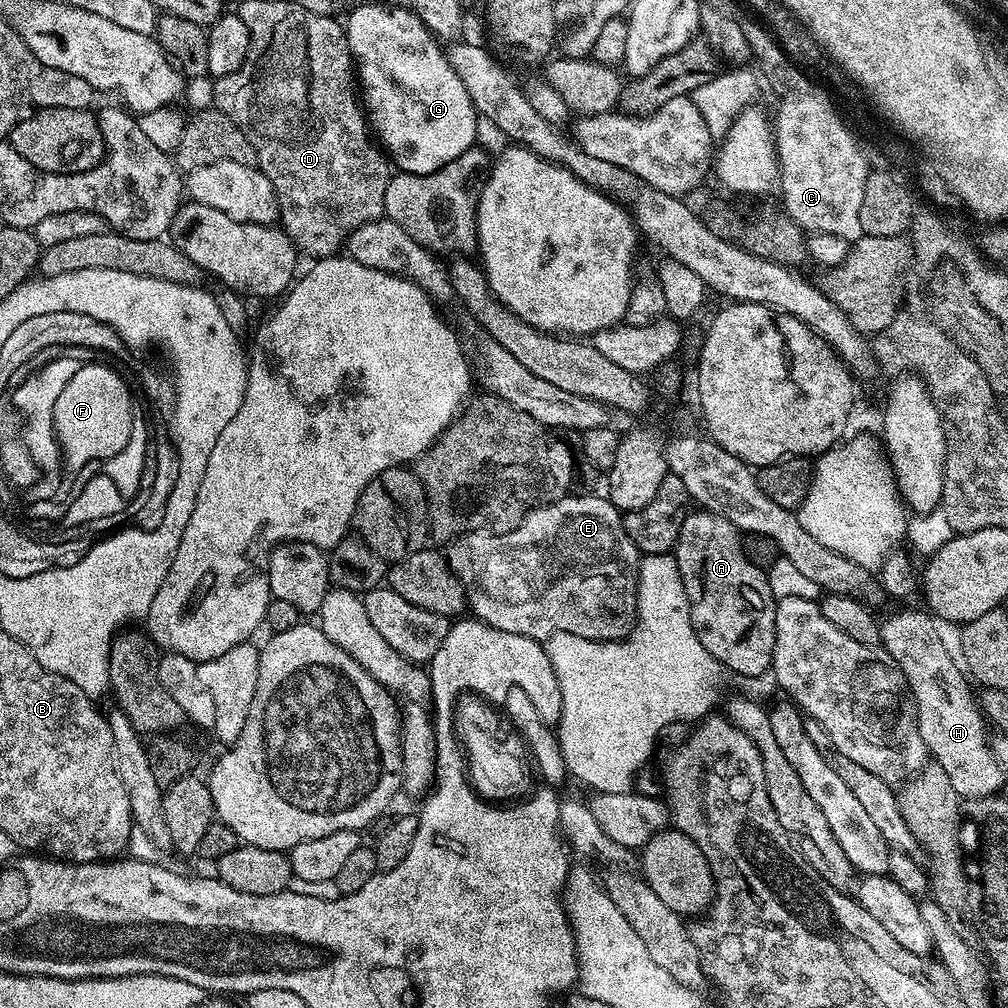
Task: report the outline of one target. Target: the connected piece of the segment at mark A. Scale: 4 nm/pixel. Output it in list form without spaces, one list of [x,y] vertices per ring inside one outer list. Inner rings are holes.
[[[689,511],[682,522],[674,555],[686,590],[692,625],[702,646],[706,646],[709,654],[719,660],[727,671],[729,668],[730,671],[744,676],[743,678],[765,675],[771,669],[774,654],[777,598],[771,593],[767,571],[749,562],[744,552],[742,532],[717,513]]]

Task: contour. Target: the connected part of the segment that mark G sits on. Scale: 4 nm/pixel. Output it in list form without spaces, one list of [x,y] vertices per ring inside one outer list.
[[[388,4],[358,5],[346,19],[348,45],[358,73],[358,84],[362,89],[371,131],[390,153],[391,163],[402,172],[430,174],[454,162],[454,158],[477,143],[478,113],[466,92],[466,86],[462,86],[462,78],[454,74],[454,66],[450,66],[445,49],[438,43],[437,37],[428,31],[415,12],[404,8],[391,8]]]

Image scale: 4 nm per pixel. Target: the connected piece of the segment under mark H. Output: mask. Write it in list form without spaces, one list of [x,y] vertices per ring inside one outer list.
[[[921,610],[922,612],[896,612],[893,616],[888,616],[879,621],[878,624],[878,640],[882,645],[884,643],[883,651],[886,653],[888,659],[893,660],[897,666],[900,668],[900,673],[906,678],[908,683],[908,690],[912,693],[913,700],[916,701],[916,713],[918,714],[918,726],[920,727],[920,733],[922,734],[922,742],[926,742],[928,747],[928,755],[934,761],[935,767],[946,770],[946,778],[950,778],[950,786],[954,786],[957,796],[961,798],[975,798],[978,796],[995,796],[1001,791],[1000,788],[1006,783],[1006,777],[1003,774],[1003,770],[1000,768],[999,763],[995,760],[995,756],[992,753],[990,747],[990,736],[984,733],[984,728],[986,729],[986,721],[978,707],[977,697],[972,696],[972,692],[968,689],[968,684],[970,685],[970,680],[967,675],[962,671],[961,665],[958,663],[956,665],[956,660],[954,657],[948,653],[948,648],[944,645],[944,640],[942,637],[936,633],[936,628],[932,623],[934,623],[933,617],[929,615],[927,611]]]

